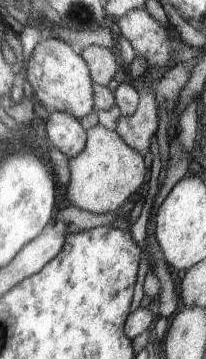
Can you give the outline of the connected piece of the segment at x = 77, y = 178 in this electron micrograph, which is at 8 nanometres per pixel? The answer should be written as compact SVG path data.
M99 124L85 130L84 148L76 156L68 159L69 179L66 185L66 198L70 205L88 210L92 214L116 211L144 181L146 168L143 156L130 148L116 134Z

